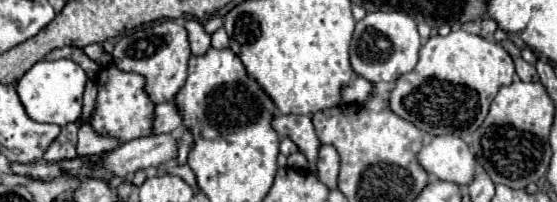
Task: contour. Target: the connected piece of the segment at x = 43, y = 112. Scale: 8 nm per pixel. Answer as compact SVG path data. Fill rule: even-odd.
M42 59L18 79L16 91L30 119L38 123L54 123L64 127L68 123L74 123L82 113L84 85L86 85L86 73L72 59L58 59L58 61Z

